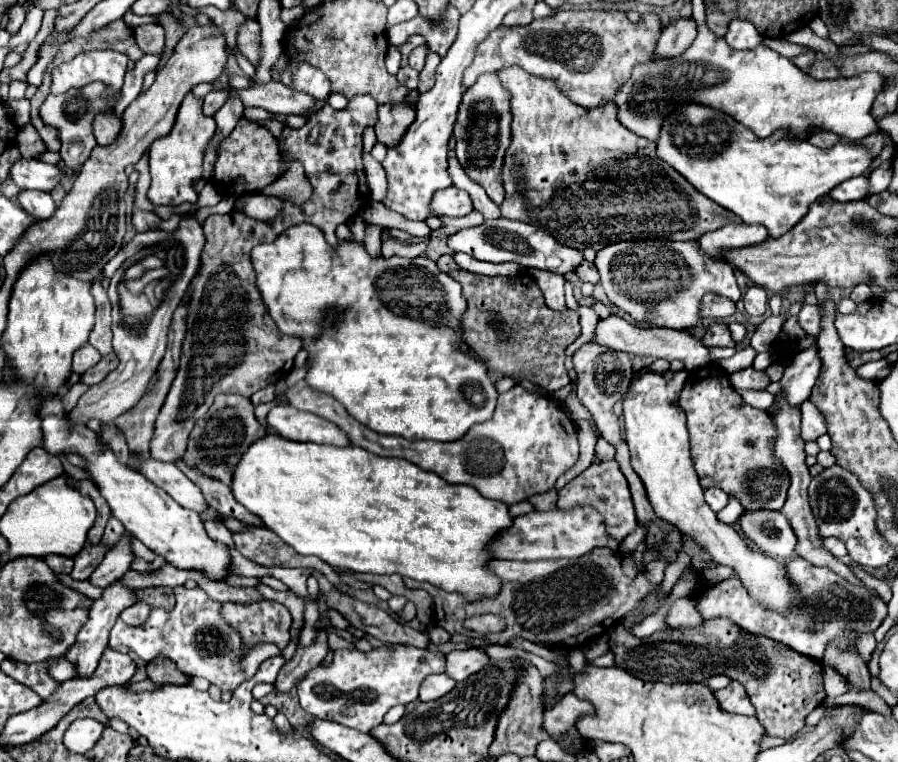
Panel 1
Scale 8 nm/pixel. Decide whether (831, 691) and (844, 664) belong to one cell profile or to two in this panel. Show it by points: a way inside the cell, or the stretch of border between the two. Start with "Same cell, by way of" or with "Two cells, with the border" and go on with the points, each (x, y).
Two cells, with the border (822, 666), (830, 667), (830, 669), (834, 669), (834, 671), (838, 671), (840, 675), (843, 675), (846, 678), (846, 681), (850, 684), (851, 690)

